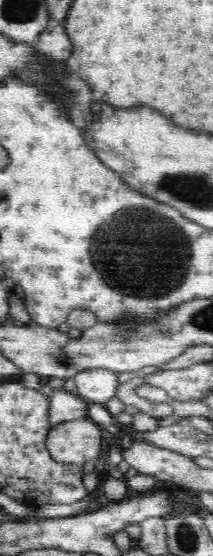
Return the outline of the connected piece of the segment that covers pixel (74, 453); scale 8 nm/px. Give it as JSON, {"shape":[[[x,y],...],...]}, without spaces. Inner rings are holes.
{"shape":[[[87,417],[62,421],[54,425],[46,438],[46,448],[59,462],[85,464],[100,455],[103,433]]]}

